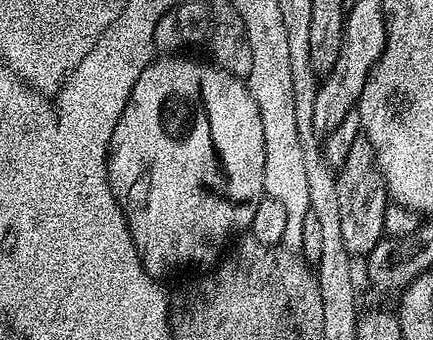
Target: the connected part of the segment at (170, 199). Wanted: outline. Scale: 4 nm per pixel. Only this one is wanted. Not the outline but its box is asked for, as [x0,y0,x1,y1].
[107,55,265,278]

